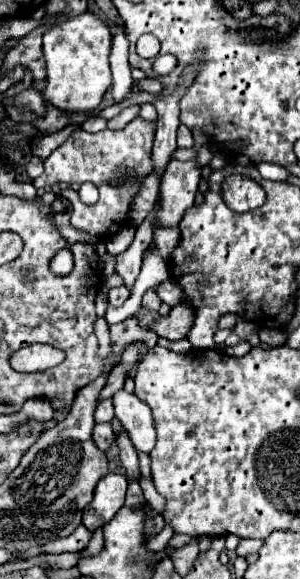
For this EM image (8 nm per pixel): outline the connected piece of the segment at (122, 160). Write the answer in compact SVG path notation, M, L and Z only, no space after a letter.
M135 118L133 122L129 122L123 130L101 130L97 134L91 134L91 132L85 132L85 130L75 130L57 150L51 152L51 156L43 162L45 164L45 172L33 180L33 186L39 190L39 188L45 188L45 184L49 186L71 186L71 188L77 188L77 184L83 184L83 182L93 182L97 188L99 188L99 200L97 204L93 206L81 206L81 210L71 210L71 226L79 232L87 232L87 234L93 234L101 240L107 240L111 238L113 234L117 234L129 220L127 220L127 214L129 214L129 206L131 202L135 200L141 184L143 184L143 178L147 174L153 172L153 164L151 164L151 148L153 148L153 136L155 136L155 124L149 124L141 118Z

